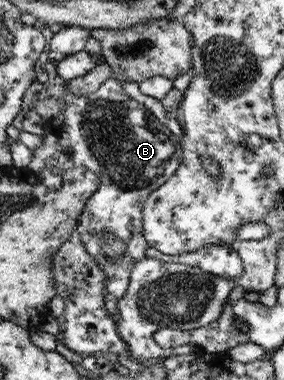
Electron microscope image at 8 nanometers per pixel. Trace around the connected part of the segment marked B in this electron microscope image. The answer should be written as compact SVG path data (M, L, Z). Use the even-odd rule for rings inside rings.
M114 76L102 83L99 89L91 95L73 95L64 84L48 86L44 94L49 98L61 98L66 101L65 109L50 121L45 122L45 135L43 144L33 150L32 160L28 164L27 173L39 179L42 184L53 190L63 189L64 174L72 168L79 166L88 167L92 172L100 176L100 186L93 192L84 205L81 217L78 219L77 237L85 250L95 257L103 268L107 281L105 281L105 305L106 311L114 317L119 314L117 303L128 292L131 283L132 268L135 263L145 259L145 252L148 251L147 239L144 237L143 211L149 194L155 191L160 185L177 171L182 160L182 145L180 137L169 131L142 103L134 100L122 86L122 83ZM105 234L117 235L117 240L125 243L125 251L119 262L107 260L102 252L105 244Z

